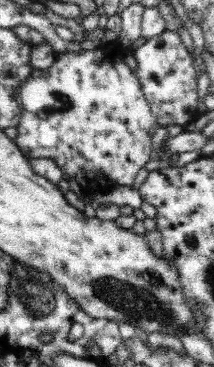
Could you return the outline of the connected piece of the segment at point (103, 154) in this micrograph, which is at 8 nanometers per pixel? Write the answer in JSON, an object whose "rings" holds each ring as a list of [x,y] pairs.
{"rings":[[[118,39],[102,43],[94,50],[65,51],[56,53],[53,62],[45,69],[32,69],[29,78],[44,77],[56,103],[50,111],[30,113],[21,107],[16,127],[16,147],[25,155],[26,160],[52,160],[62,172],[62,179],[73,179],[86,193],[101,194],[110,186],[133,185],[136,173],[145,169],[150,161],[152,135],[158,127],[158,118],[150,109],[150,102],[142,92],[142,82],[124,60],[126,47]]]}

